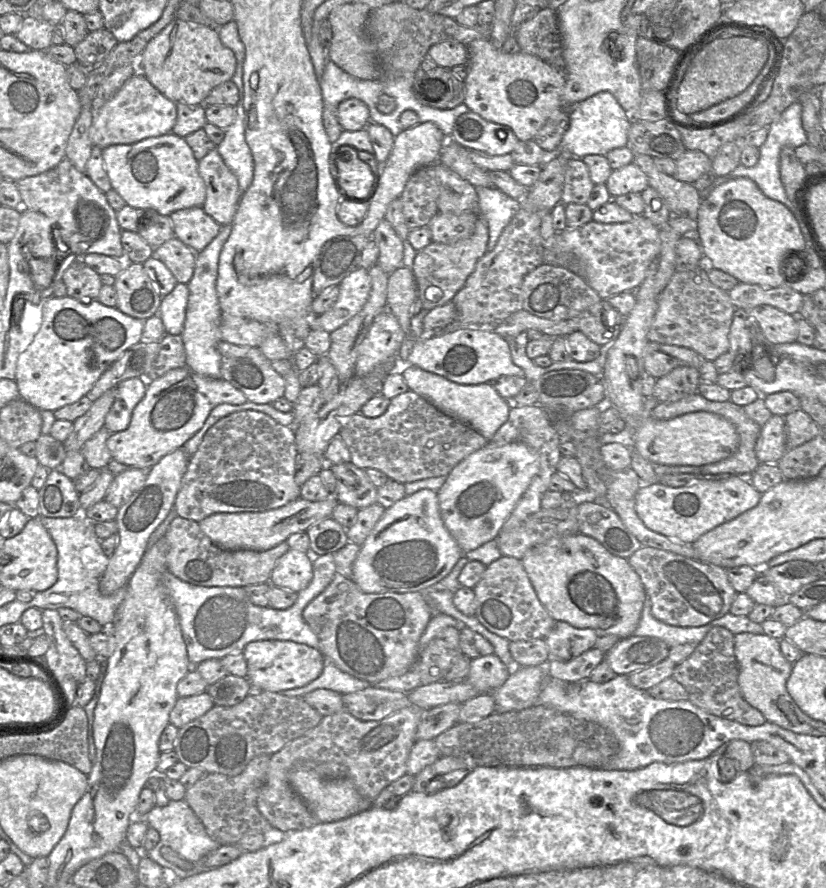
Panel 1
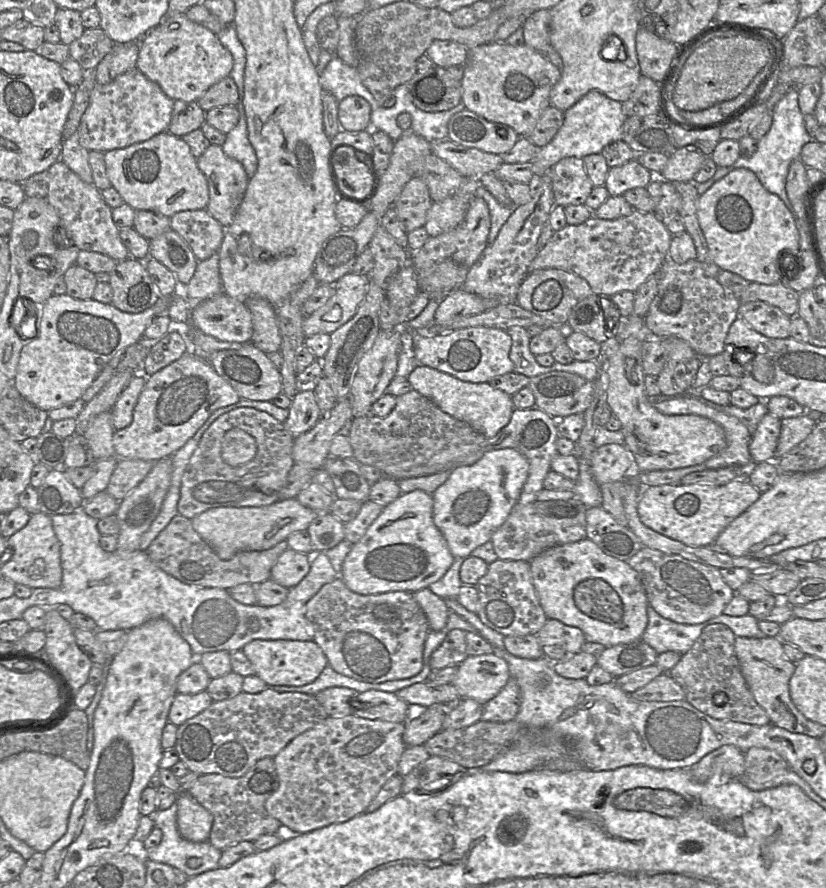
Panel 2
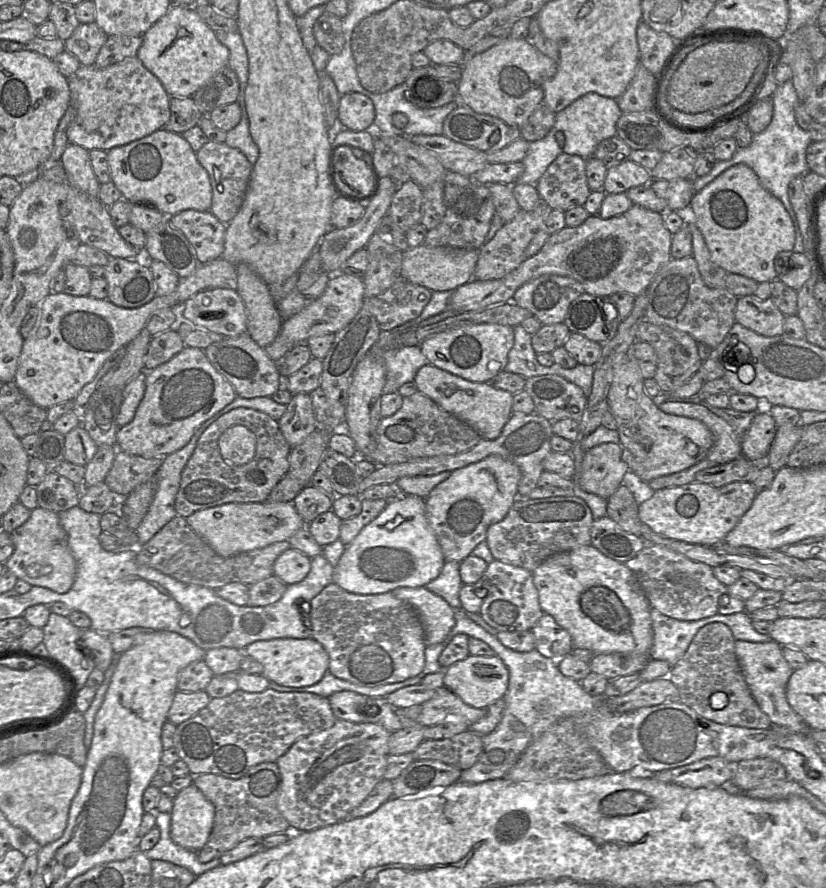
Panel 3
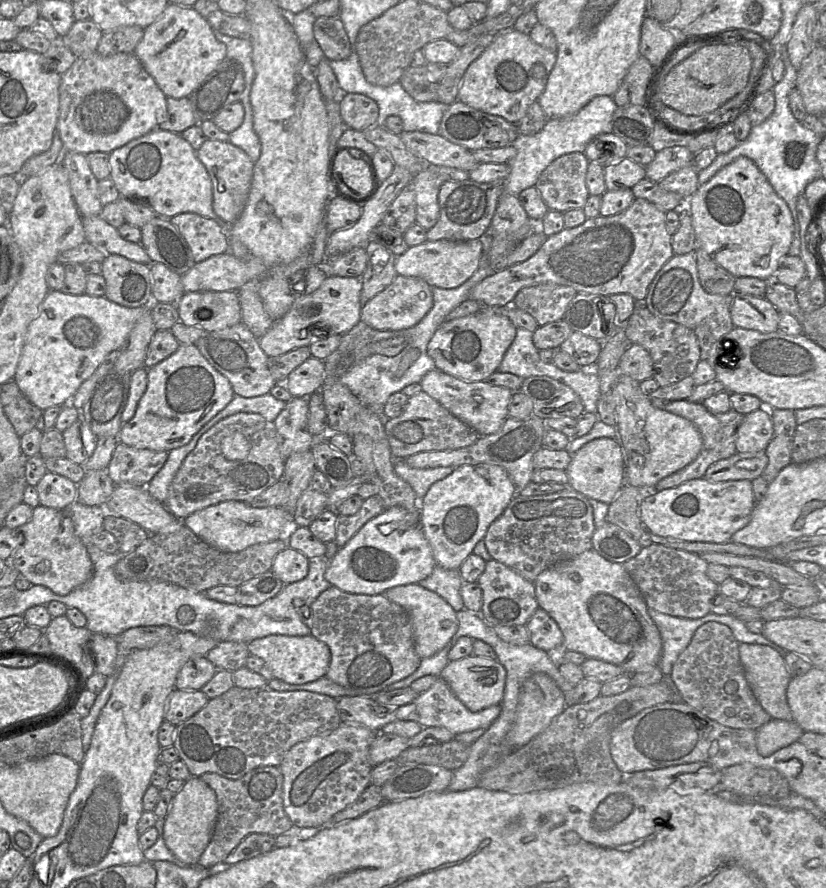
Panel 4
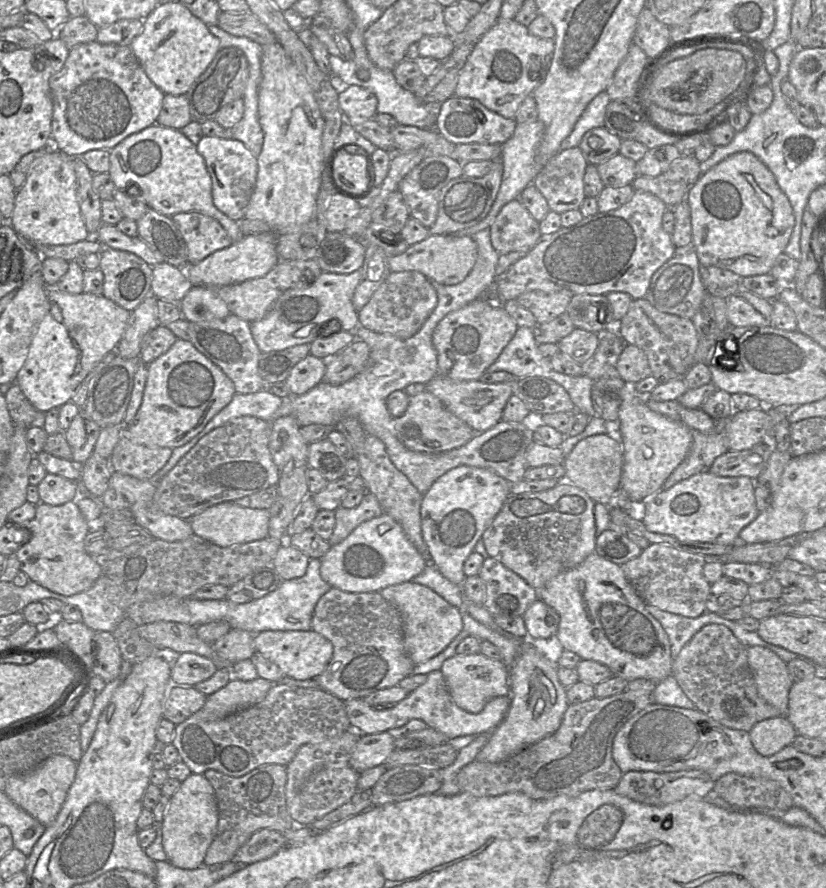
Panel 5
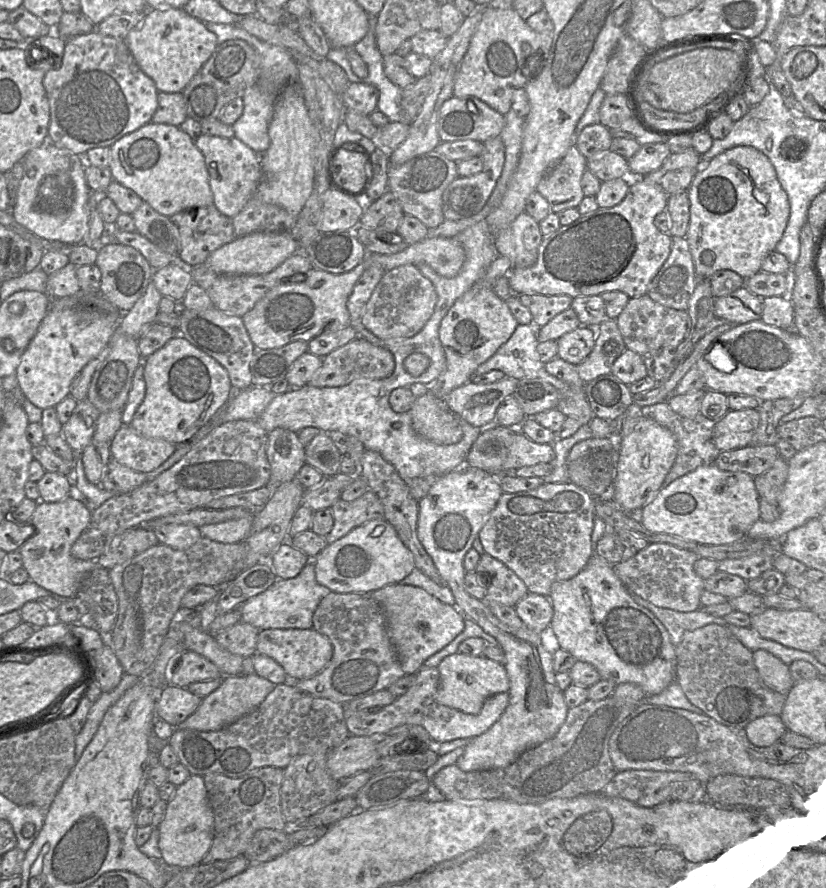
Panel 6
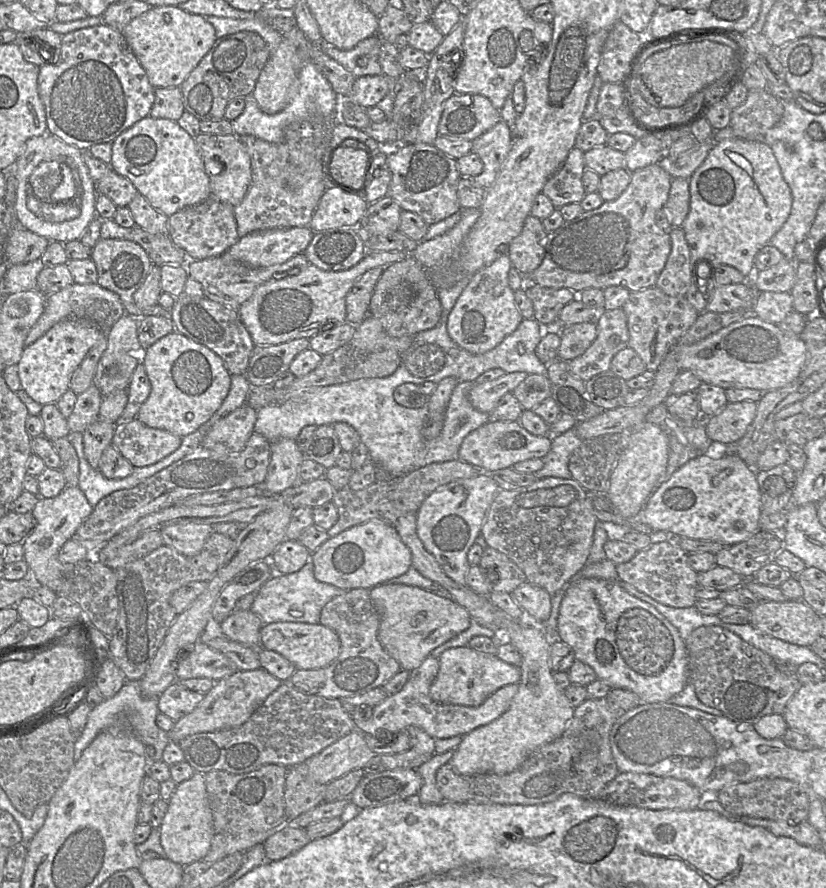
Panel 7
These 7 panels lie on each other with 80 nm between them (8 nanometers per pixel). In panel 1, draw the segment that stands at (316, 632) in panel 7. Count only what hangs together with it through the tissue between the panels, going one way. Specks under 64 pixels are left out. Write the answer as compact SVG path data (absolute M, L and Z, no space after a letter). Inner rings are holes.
M259 640L248 643L243 649L247 662L247 679L261 691L280 693L303 687L315 680L322 672L324 656L313 647L294 641Z

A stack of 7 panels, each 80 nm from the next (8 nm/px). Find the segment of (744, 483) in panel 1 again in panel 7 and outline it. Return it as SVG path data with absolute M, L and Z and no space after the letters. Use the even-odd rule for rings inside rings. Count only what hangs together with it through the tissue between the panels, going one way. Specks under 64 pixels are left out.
M733 452L719 458L701 455L691 459L649 497L643 508L643 524L654 531L653 539L677 535L725 546L743 542L760 529L761 496L756 473Z

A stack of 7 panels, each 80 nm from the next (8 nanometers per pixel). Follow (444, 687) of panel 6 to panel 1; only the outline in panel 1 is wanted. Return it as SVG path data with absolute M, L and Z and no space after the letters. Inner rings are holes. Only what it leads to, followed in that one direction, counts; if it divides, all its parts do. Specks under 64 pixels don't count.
M495 654L471 659L470 671L465 679L479 693L492 693L507 680L509 669Z

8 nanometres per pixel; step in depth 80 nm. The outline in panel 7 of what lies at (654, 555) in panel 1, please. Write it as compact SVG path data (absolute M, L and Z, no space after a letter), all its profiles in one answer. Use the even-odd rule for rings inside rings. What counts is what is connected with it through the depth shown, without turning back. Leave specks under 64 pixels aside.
M653 541L628 562L616 565L618 580L657 603L672 608L690 608L696 603L697 573L688 565L687 554L667 541Z

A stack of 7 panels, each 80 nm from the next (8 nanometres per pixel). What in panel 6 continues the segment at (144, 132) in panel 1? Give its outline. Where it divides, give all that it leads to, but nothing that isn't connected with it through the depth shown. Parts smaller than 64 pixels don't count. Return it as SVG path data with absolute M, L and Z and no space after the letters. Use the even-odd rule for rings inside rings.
M96 27L88 34L75 36L66 40L60 67L57 69L51 69L45 73L43 78L43 87L45 89L50 109L48 141L60 149L69 150L71 153L79 156L84 156L91 149L111 147L123 136L151 122L158 106L158 90L154 82L139 68L139 66L135 62L135 59L131 55L131 52L129 51L125 41L113 37L103 36L97 33Z

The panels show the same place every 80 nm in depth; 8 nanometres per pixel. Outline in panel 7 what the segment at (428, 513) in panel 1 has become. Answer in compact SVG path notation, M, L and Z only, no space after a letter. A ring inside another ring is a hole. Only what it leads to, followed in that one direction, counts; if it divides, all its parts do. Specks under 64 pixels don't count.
M379 520L367 521L328 538L311 554L311 559L316 580L344 590L371 589L403 575L412 566L411 553L395 528Z

